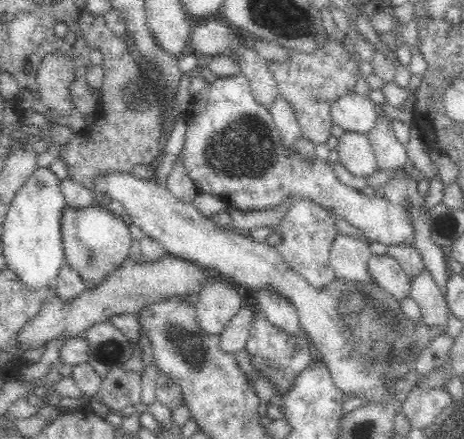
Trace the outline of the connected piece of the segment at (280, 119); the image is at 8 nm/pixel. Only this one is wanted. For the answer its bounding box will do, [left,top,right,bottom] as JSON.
[268,93,301,150]

